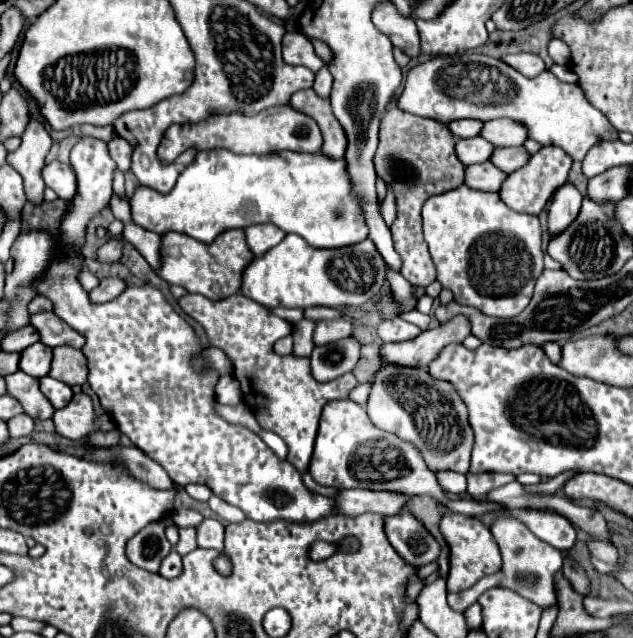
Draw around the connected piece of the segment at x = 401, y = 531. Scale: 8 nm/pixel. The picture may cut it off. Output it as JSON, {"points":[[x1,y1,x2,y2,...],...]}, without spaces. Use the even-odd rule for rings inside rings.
{"points":[[409,510,383,518,383,528,389,544,397,550,401,558,411,564,423,566,435,562,441,554,439,542,427,532,421,520,417,520]]}

